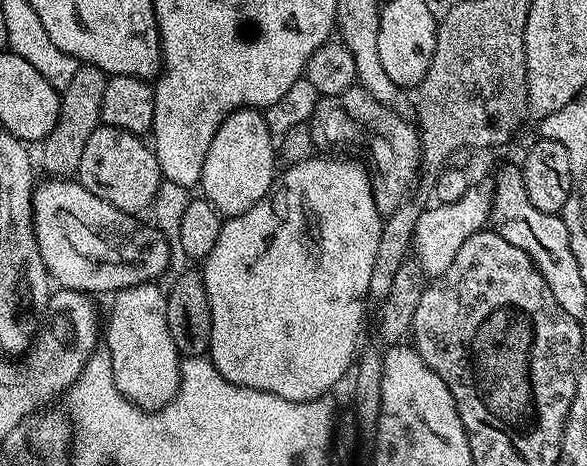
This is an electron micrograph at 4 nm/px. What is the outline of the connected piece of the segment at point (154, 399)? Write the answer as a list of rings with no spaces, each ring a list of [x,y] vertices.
[[[157,282],[141,283],[117,292],[113,296],[114,304],[110,307],[110,320],[104,323],[104,347],[110,353],[112,373],[116,381],[116,389],[122,396],[132,401],[145,411],[157,411],[178,392],[178,368],[180,356],[172,341],[172,333],[168,333],[166,320],[166,291],[158,288]]]

